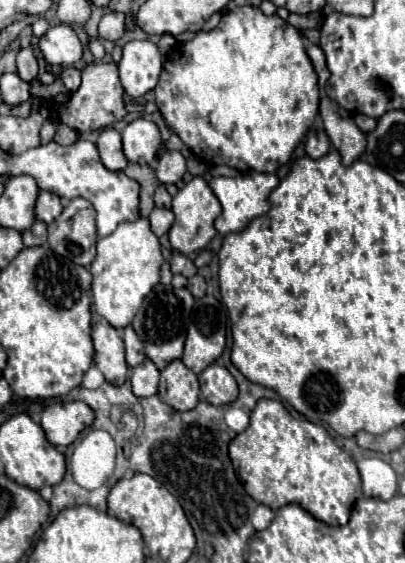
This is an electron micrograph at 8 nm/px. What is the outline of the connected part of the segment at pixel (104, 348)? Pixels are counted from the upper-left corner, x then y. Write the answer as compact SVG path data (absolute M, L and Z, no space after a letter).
M99 320L93 324L93 346L95 346L95 366L103 372L105 380L119 386L127 378L123 329L109 326L109 322Z

